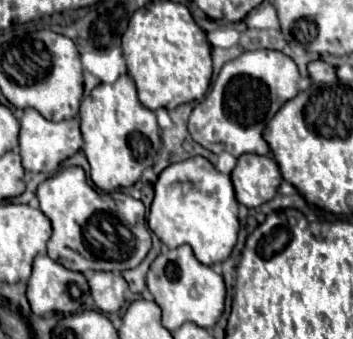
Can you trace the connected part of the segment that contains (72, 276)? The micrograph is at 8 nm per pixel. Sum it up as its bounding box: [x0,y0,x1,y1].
[28,256,88,316]

